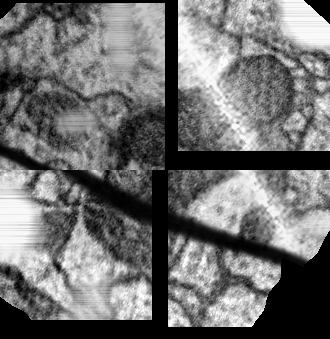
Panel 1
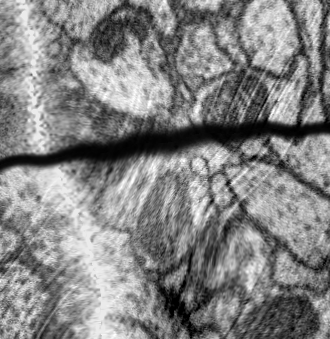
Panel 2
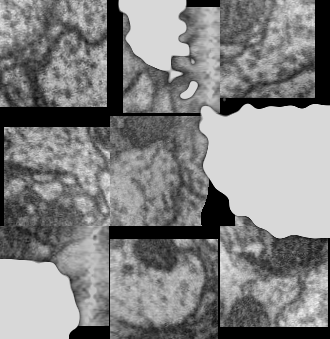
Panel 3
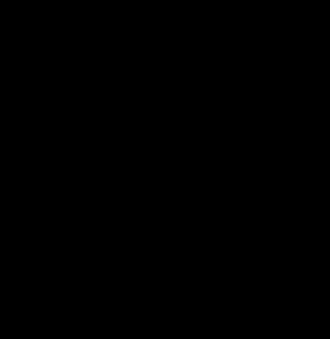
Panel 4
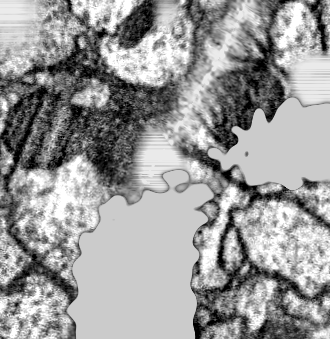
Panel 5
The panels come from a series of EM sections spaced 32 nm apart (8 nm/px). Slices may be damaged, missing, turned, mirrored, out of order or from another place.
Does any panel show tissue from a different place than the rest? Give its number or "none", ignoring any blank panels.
none

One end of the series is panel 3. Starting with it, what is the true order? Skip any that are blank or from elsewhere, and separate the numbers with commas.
3, 2, 1, 5

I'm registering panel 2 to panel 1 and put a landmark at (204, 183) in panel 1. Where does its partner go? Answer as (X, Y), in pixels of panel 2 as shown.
(125, 119)

